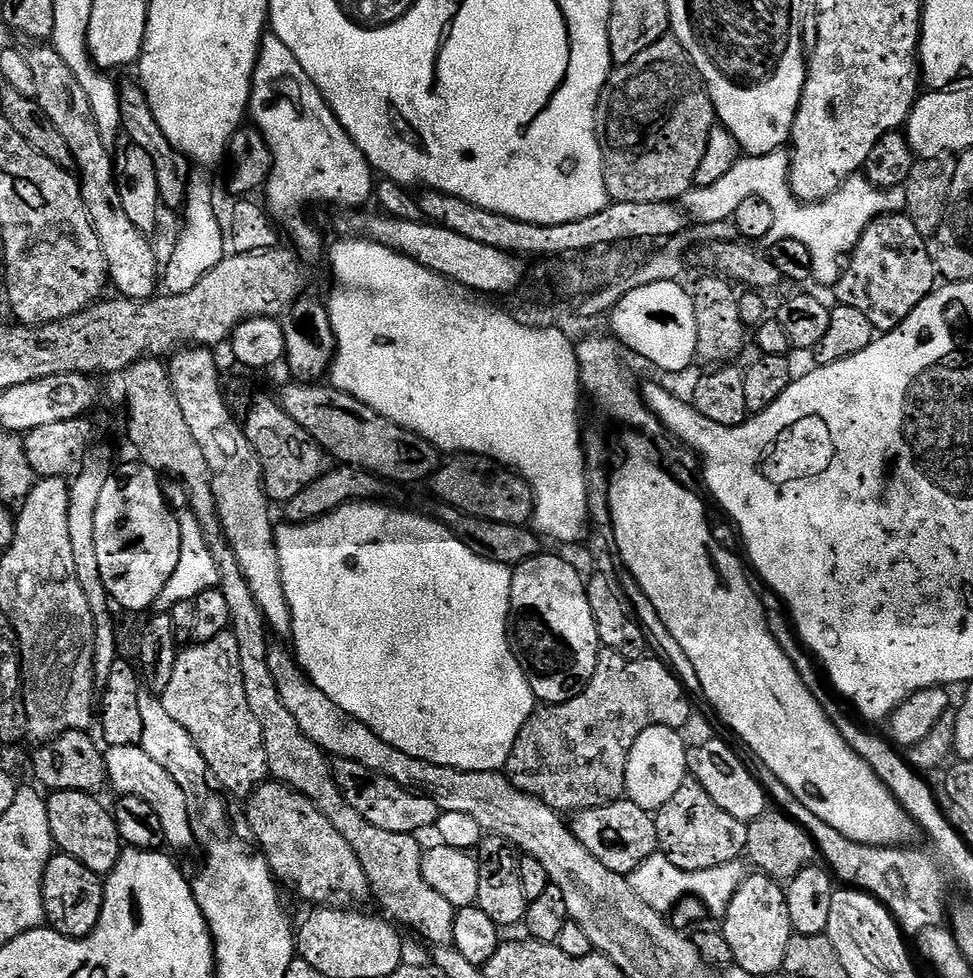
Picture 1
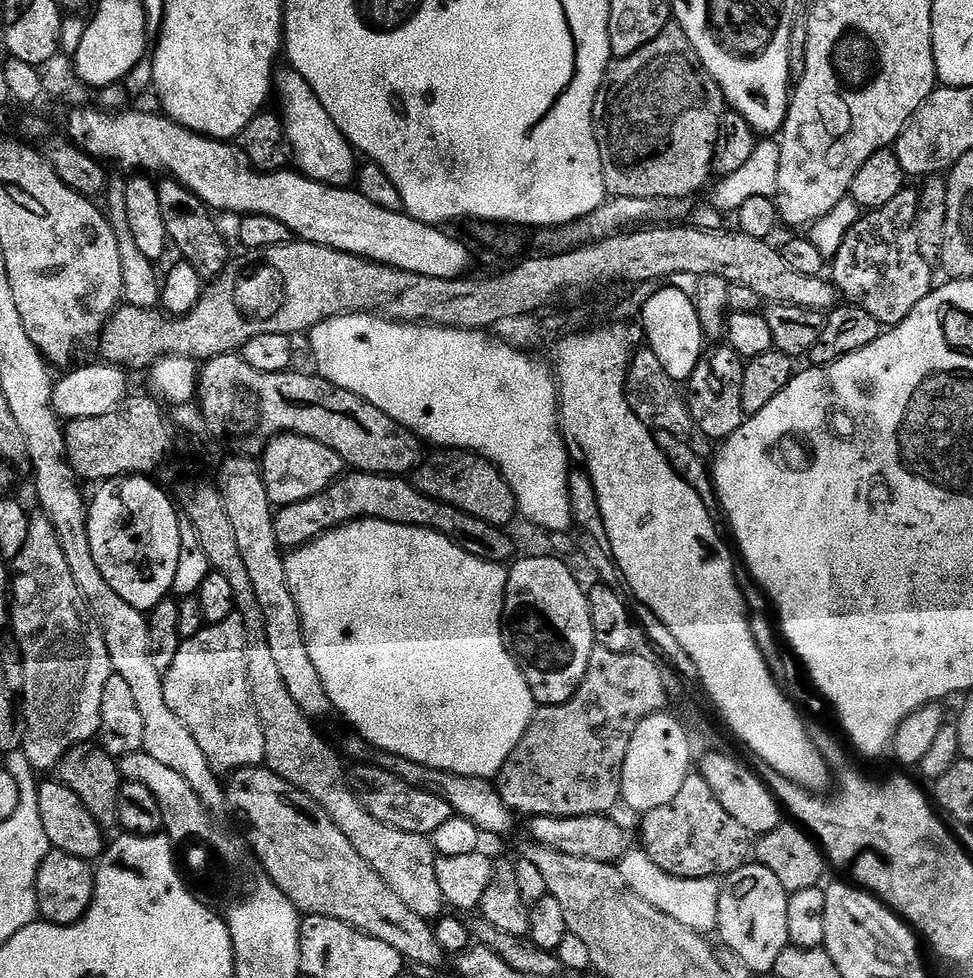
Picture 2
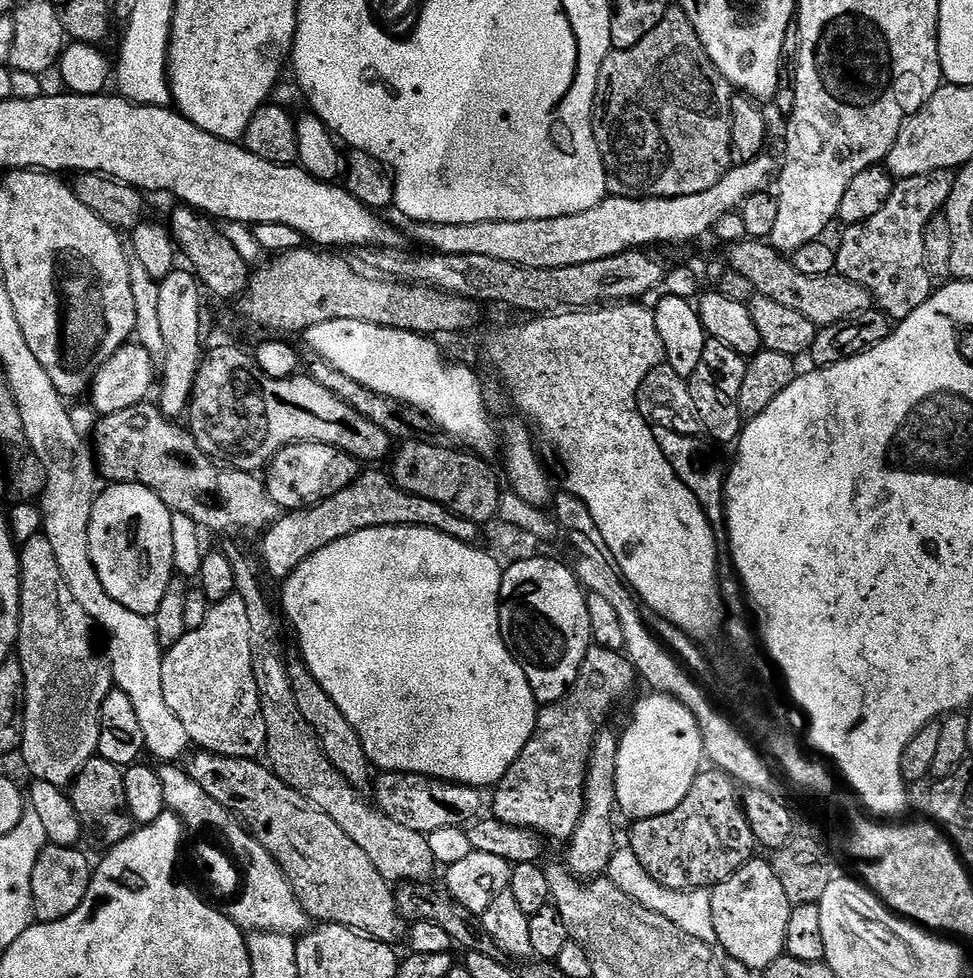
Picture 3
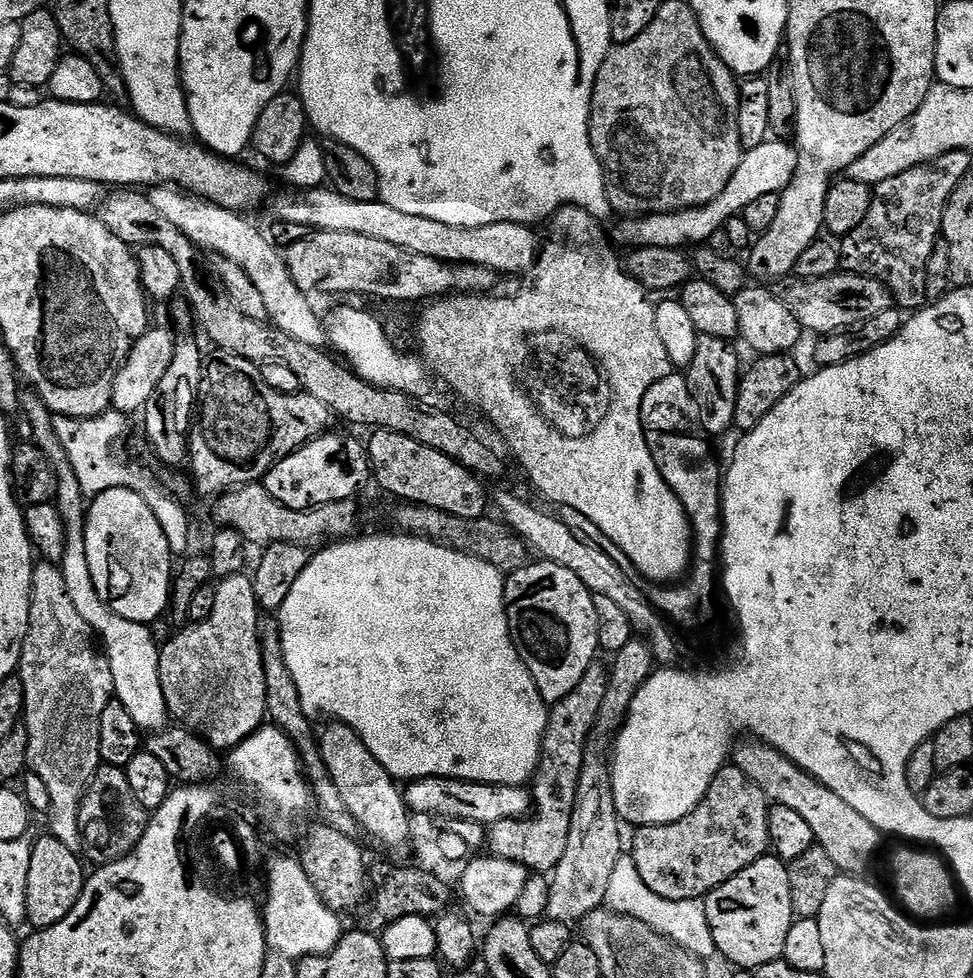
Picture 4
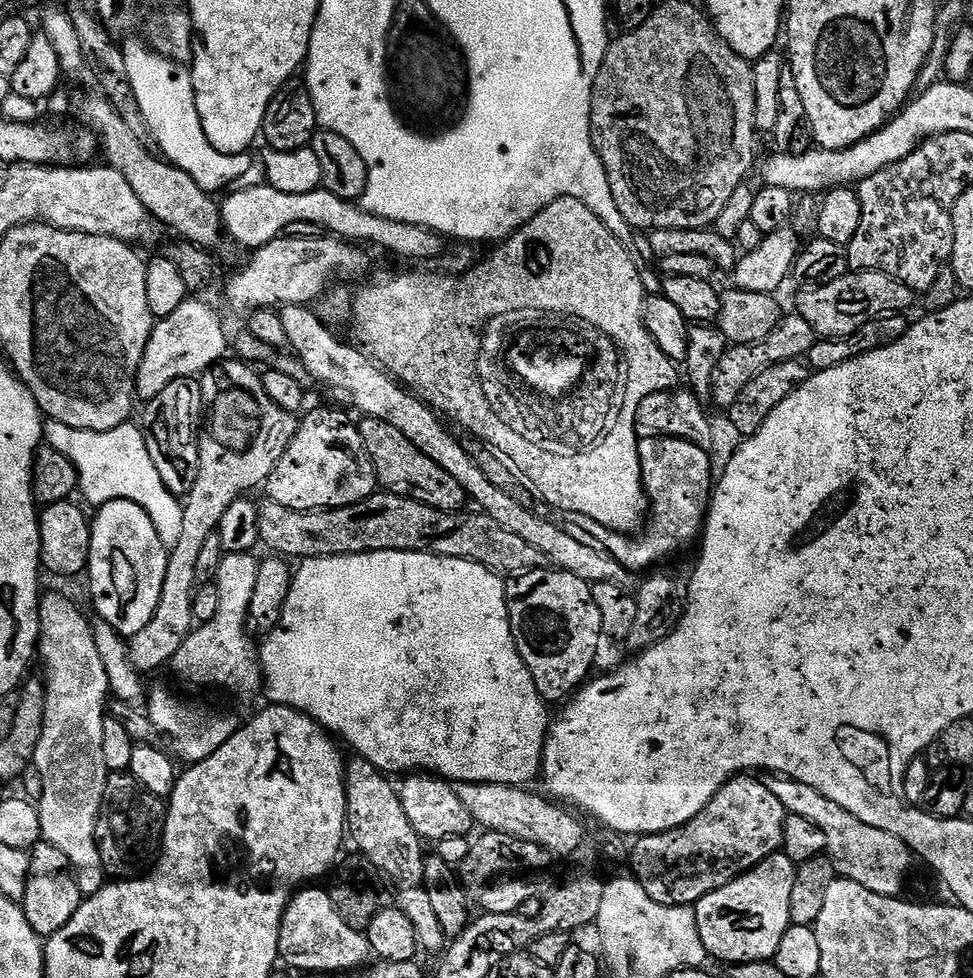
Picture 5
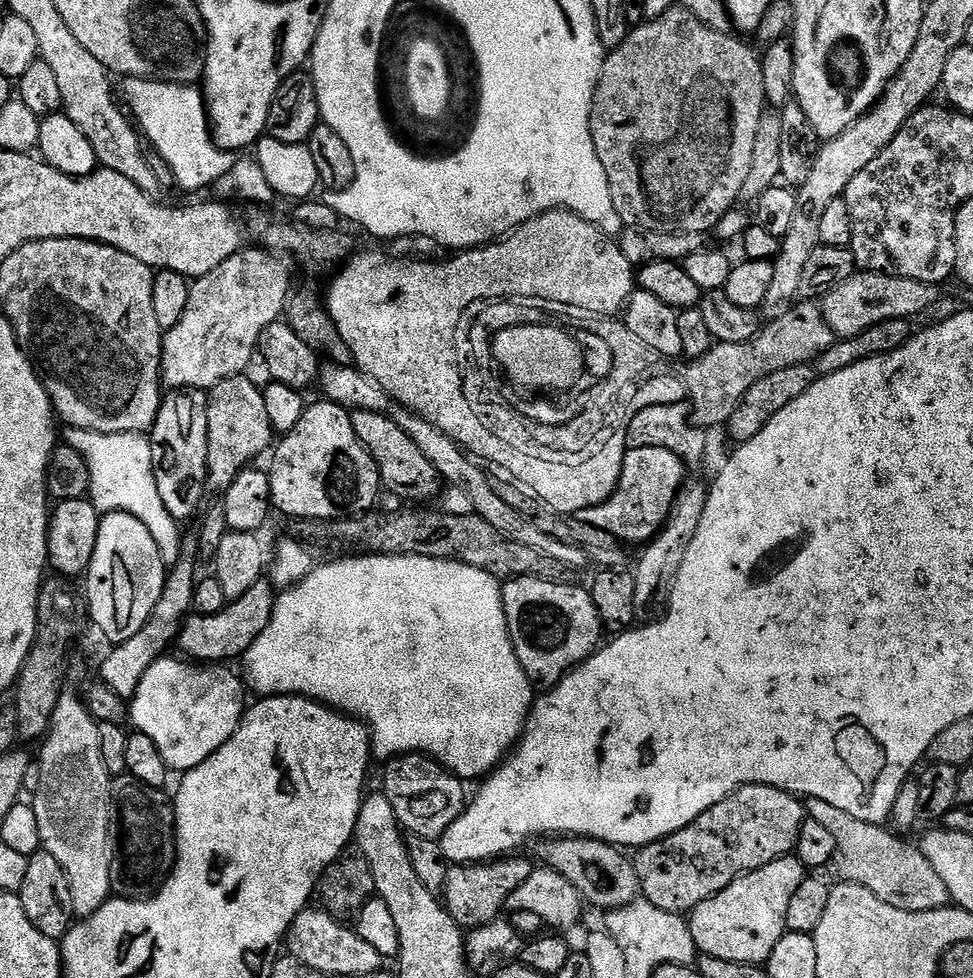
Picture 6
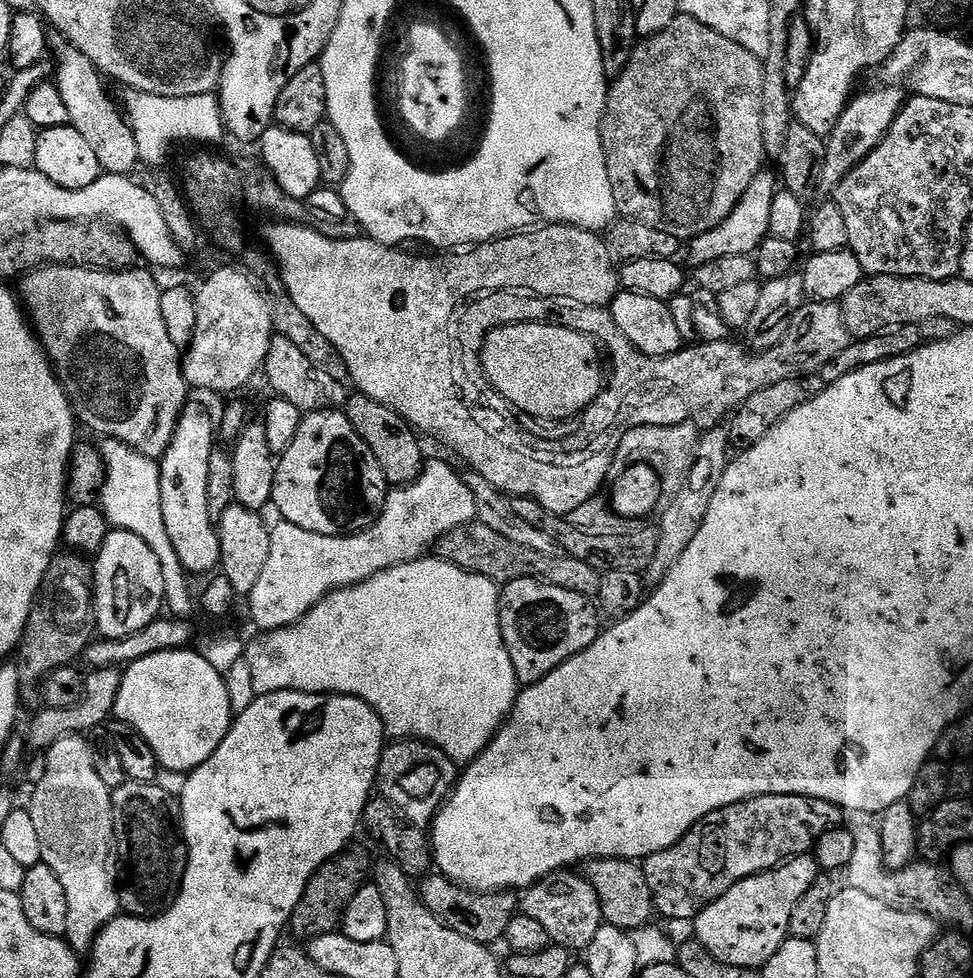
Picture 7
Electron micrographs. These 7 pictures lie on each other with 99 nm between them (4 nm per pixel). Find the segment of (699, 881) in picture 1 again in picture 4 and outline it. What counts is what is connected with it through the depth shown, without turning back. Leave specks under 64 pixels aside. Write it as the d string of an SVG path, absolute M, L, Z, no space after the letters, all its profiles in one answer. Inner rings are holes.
M621 854L614 866L614 874L610 877L610 890L606 890L606 904L619 916L629 916L652 928L652 931L692 953L701 962L708 962L711 956L717 955L714 934L710 934L710 922L706 922L703 899L658 898L658 894L654 894L654 890L650 890L650 886L642 882L642 874L638 874L638 866L634 866L634 858L630 854Z

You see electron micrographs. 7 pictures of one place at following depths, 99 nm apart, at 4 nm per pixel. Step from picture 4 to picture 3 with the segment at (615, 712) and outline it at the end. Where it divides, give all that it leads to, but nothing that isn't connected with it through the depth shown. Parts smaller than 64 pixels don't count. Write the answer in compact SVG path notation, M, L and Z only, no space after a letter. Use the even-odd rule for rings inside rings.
M606 726L594 740L592 753L588 759L588 774L584 783L584 813L574 830L572 839L567 841L568 860L566 867L577 878L600 878L610 866L610 858L616 852L616 824L612 819L618 816L616 802L616 771L618 770L618 750L620 736Z

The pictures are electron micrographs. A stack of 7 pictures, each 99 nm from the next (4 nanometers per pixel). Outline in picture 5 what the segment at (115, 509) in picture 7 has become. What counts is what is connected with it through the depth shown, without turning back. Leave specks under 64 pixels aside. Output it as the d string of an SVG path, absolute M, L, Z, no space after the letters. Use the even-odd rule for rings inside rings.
M48 420L44 425L43 443L58 450L58 454L66 454L66 458L71 460L78 470L78 492L81 497L84 495L93 506L111 500L129 500L142 506L142 510L150 514L150 522L154 522L158 538L162 538L164 547L171 550L178 546L184 506L181 497L166 490L166 482L162 482L154 462L150 462L150 450L146 450L144 433L134 425L135 423L129 422L114 430L87 432L74 426L66 426L57 420Z

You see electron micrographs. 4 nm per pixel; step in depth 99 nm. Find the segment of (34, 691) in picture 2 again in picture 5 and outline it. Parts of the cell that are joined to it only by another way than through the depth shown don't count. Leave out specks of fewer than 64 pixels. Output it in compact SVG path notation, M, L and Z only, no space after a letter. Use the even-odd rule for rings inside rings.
M47 592L38 600L38 660L44 663L46 718L34 761L38 773L42 774L44 791L38 801L42 840L50 846L58 846L58 850L66 854L81 897L87 898L98 894L106 883L96 827L110 775L106 762L102 762L102 726L110 689L93 625L88 625L87 618L70 597L60 592Z

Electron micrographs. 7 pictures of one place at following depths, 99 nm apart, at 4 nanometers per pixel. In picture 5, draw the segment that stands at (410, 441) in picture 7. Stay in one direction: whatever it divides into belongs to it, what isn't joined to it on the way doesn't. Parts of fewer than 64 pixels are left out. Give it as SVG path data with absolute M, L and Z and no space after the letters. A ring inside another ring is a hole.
M366 416L359 421L358 427L366 454L372 459L376 471L376 483L383 491L447 512L461 511L469 503L466 490L458 486L458 481L451 474L446 474L438 462L430 462L430 458L426 458L426 454L422 454L422 450L418 450L418 446L414 446L406 434L390 426L390 422Z

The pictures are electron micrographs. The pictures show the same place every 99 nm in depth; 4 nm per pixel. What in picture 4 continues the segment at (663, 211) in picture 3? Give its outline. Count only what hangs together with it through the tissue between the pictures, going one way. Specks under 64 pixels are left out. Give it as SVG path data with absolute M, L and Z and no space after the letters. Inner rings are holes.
M769 138L764 144L745 151L742 162L738 162L738 170L734 170L734 178L710 202L701 208L687 208L681 212L663 212L653 216L624 218L616 228L616 236L624 244L632 244L633 249L646 246L666 246L667 248L687 249L691 246L707 245L708 239L715 231L723 229L730 218L741 215L750 202L762 198L765 194L783 192L786 185L796 174L797 149L787 139ZM332 186L301 191L293 200L274 205L272 212L276 215L275 219L282 223L298 223L318 232L362 234L365 238L390 242L398 246L398 250L410 250L410 254L438 258L438 262L447 264L486 266L497 274L531 269L542 251L542 240L536 237L537 229L527 224L494 222L490 226L446 226L446 222L434 222L434 218L422 218L419 214L394 210L394 206L386 206L379 199L351 201Z

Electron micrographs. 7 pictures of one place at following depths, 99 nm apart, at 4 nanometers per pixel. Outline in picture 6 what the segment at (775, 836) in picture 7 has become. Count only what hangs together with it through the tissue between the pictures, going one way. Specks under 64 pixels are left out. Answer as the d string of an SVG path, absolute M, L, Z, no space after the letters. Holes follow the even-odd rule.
M746 784L722 802L710 806L710 810L694 818L694 822L682 830L656 840L653 844L646 844L635 853L634 863L643 899L658 906L658 910L691 913L692 909L714 894L726 890L726 886L730 886L730 882L739 876L745 876L783 856L793 855L805 819L806 808L801 797L765 784Z

